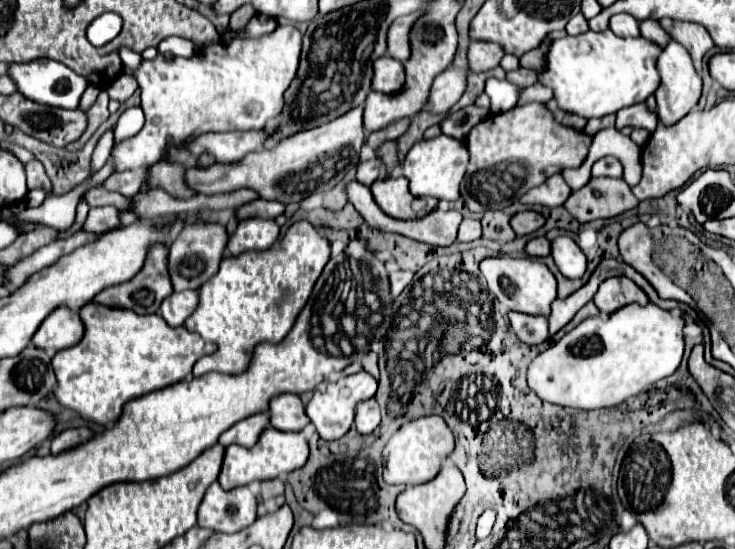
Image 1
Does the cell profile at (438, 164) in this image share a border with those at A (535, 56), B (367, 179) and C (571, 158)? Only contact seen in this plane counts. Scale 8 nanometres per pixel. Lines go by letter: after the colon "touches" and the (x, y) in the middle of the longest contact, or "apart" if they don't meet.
A: apart
B: apart
C: touches (465, 168)

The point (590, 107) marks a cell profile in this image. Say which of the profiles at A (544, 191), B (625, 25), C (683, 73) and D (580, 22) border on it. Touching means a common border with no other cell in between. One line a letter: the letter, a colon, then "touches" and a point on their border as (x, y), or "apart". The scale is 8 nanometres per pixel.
A: apart
B: touches (621, 36)
C: touches (657, 71)
D: touches (578, 33)

